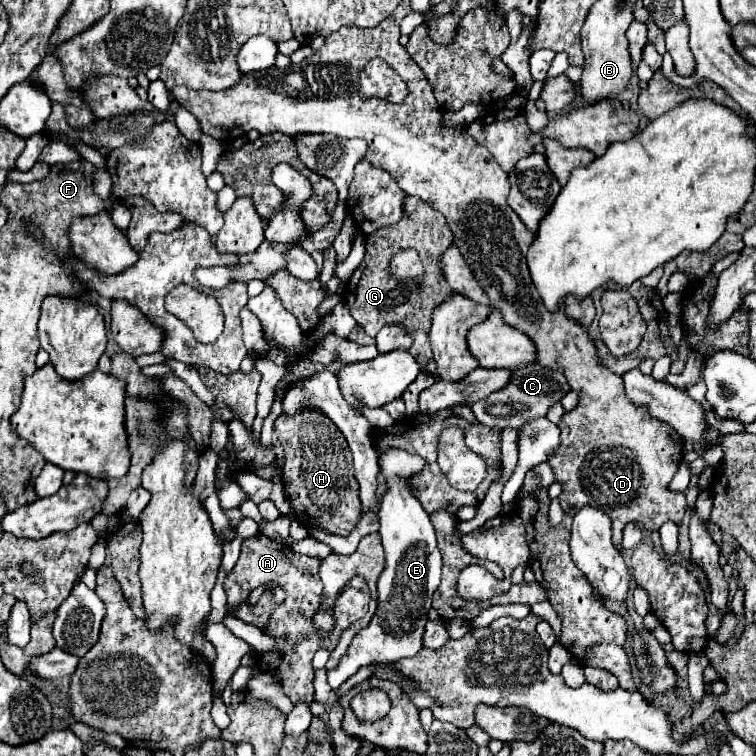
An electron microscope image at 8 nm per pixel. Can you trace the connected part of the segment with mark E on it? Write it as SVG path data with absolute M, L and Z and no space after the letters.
M382 448L378 450L378 464L386 478L386 492L378 510L380 536L386 552L386 570L378 580L378 610L370 624L354 636L336 670L328 672L330 686L340 686L360 666L414 656L422 648L422 630L432 608L432 594L440 584L442 562L434 526L410 486L410 480L426 468L426 460L402 448Z

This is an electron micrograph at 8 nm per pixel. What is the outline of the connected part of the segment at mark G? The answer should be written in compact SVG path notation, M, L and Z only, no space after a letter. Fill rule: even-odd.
M406 196L402 218L396 224L384 226L366 238L366 256L364 256L362 264L354 270L354 274L342 294L346 306L350 308L352 318L356 320L358 326L362 326L366 330L368 336L376 336L384 324L402 326L406 330L406 334L410 334L414 340L410 354L418 360L420 368L428 374L434 374L436 380L438 380L438 374L436 374L434 366L430 366L430 364L434 364L434 360L430 358L428 330L430 330L432 310L452 294L452 290L450 290L450 286L446 286L446 282L440 274L440 266L438 266L438 260L440 260L442 252L452 244L452 238L454 236L452 236L450 228L446 226L446 220L442 214L438 214L430 204L422 202L420 198ZM406 246L416 248L420 254L420 260L424 264L426 274L424 274L422 292L416 292L416 286L412 282L398 282L388 276L388 260L390 260L392 252L406 248Z

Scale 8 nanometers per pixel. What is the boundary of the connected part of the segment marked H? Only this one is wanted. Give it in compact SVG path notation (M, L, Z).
M310 410L298 412L294 418L280 414L274 422L274 430L284 448L284 494L292 504L296 520L306 528L322 528L336 536L348 536L362 514L358 506L358 482L354 482L352 454L342 432L328 418Z

